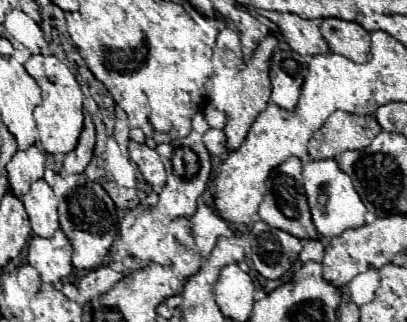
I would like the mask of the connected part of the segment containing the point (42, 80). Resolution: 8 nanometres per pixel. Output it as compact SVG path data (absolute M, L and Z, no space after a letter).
M53 55L29 57L29 61L25 63L25 71L29 73L29 77L33 77L33 81L37 81L37 85L43 91L43 103L35 109L35 121L37 121L37 129L39 129L41 147L49 155L71 153L75 149L77 139L83 129L83 93L75 81L73 73L61 59L57 59Z

